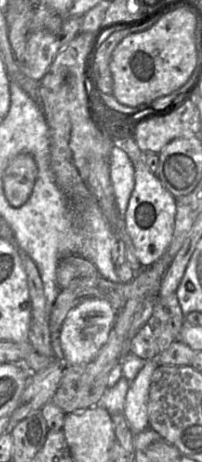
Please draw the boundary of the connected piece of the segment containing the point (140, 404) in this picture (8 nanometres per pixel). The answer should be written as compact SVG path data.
M148 359L137 377L130 382L123 415L133 435L150 426L148 418L149 390L152 376L158 366L157 359Z

